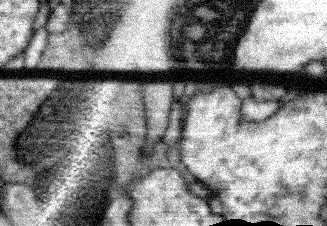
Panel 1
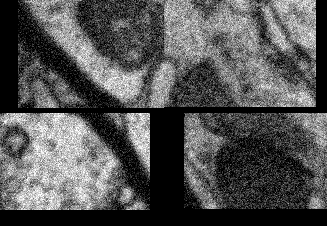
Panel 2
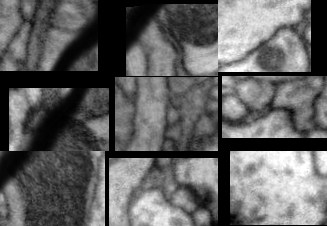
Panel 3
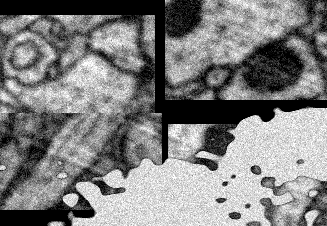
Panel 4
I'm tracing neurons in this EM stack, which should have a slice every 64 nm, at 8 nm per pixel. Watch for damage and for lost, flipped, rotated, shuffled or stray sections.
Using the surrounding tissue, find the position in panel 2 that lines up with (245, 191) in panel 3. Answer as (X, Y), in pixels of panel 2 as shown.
(96, 176)

